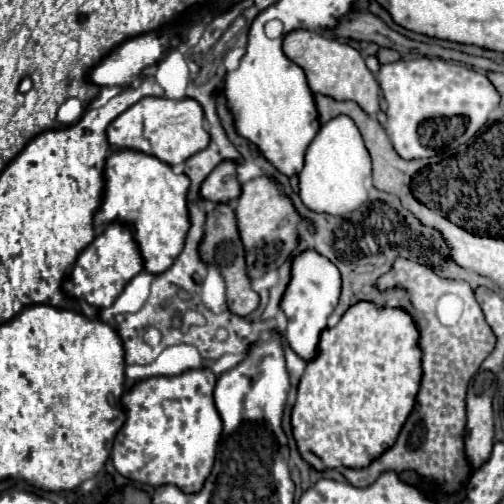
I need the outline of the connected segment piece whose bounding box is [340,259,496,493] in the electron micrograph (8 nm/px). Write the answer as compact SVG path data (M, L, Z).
M398 259L394 263L394 269L390 273L386 273L384 277L378 279L378 287L386 289L386 287L394 287L400 285L404 289L408 289L412 305L414 305L414 321L418 325L420 331L420 347L424 351L422 357L422 369L424 369L424 377L422 377L422 385L420 385L420 393L416 397L416 405L414 411L410 413L406 425L402 427L396 443L378 459L374 459L368 467L362 469L342 469L340 473L346 477L346 481L354 487L368 487L372 485L384 471L416 471L422 479L440 485L440 489L444 493L456 493L458 489L462 489L462 485L466 485L472 477L472 465L464 453L464 433L466 433L466 389L470 379L474 377L474 373L478 371L478 367L482 365L482 361L488 357L488 353L494 349L496 345L496 337L490 329L490 325L484 319L484 313L480 309L480 305L474 299L474 291L466 281L452 281L452 279L442 279L438 277L430 267L420 265L416 261L410 259Z

